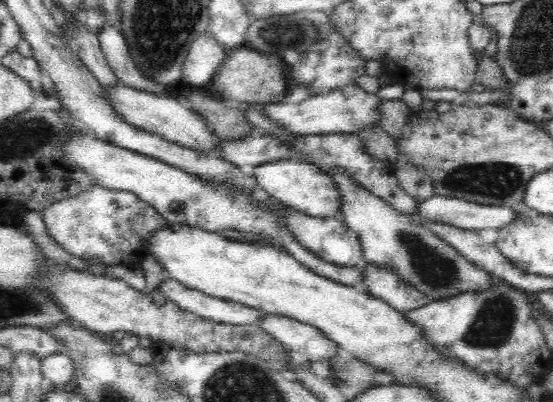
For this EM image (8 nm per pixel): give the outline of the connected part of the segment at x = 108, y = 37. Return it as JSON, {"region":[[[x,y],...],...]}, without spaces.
{"region":[[[109,24],[97,36],[101,46],[101,53],[122,84],[135,90],[150,93],[158,89],[156,80],[146,77],[142,70],[138,70],[138,65],[131,57],[126,38],[124,38],[118,26]]]}

